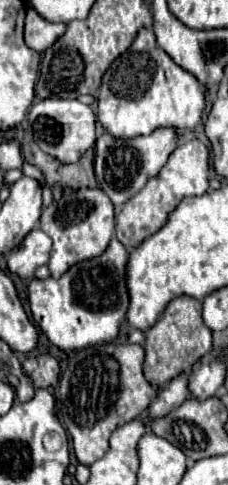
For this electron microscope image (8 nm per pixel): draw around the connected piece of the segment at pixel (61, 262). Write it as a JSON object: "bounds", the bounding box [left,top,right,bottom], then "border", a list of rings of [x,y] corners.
{"bounds":[40,187,114,279],"border":[[[82,187],[78,191],[66,189],[58,201],[52,201],[52,205],[42,209],[40,217],[40,229],[52,237],[52,253],[48,261],[50,275],[54,279],[62,277],[72,265],[94,259],[102,255],[114,235],[114,205],[110,197],[102,189],[90,189]]]}

